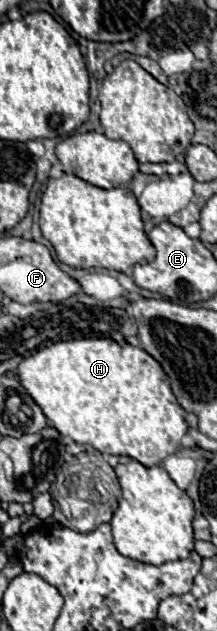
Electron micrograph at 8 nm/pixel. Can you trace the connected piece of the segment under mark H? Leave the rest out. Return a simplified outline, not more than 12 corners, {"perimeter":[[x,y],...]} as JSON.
{"perimeter":[[55,342],[17,376],[53,428],[157,466],[189,428],[161,364]]}

